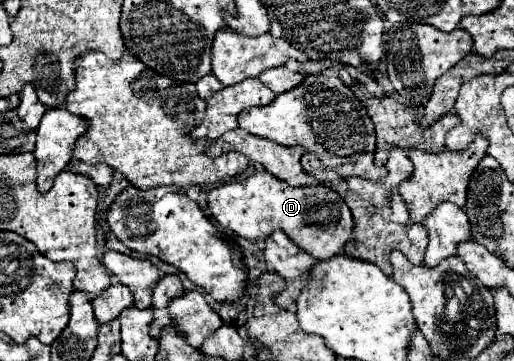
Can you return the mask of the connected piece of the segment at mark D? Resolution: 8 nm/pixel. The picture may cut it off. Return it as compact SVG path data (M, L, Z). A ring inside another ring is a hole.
M256 171L244 181L230 181L214 187L208 193L208 209L222 227L250 241L263 241L274 229L282 229L300 249L308 251L318 261L340 255L344 245L354 237L352 213L336 191L324 185L290 187L266 171Z

